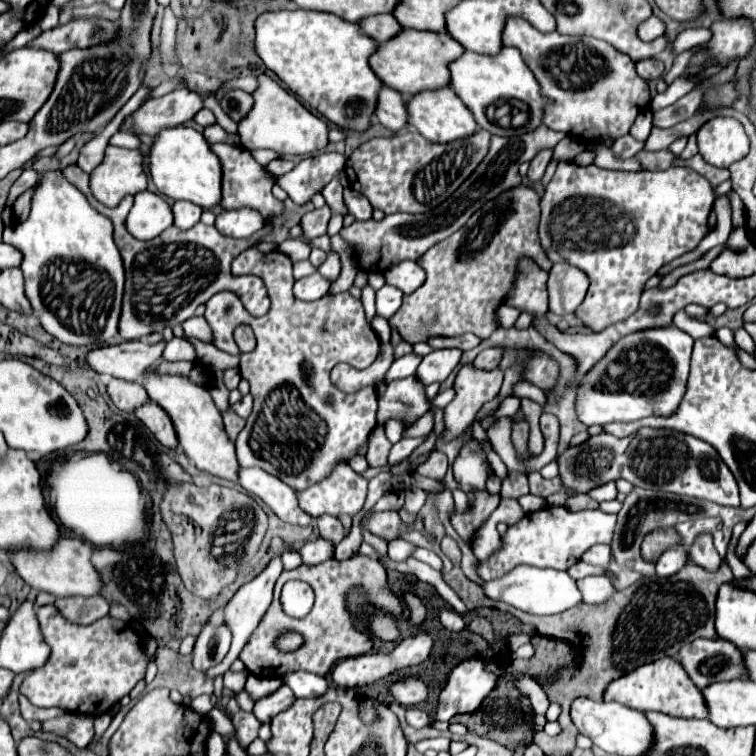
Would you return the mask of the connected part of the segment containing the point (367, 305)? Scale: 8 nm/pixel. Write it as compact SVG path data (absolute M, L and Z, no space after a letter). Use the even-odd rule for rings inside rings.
M366 285L362 289L362 303L364 303L364 309L366 309L368 321L372 321L372 317L376 315L376 311L374 311L374 297L376 297L376 291L370 285Z

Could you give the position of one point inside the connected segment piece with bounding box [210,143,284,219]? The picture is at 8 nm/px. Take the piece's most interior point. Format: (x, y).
(244, 183)

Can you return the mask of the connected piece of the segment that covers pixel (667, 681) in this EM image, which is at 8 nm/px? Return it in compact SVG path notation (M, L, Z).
M662 657L654 663L646 663L614 679L604 689L604 701L616 701L638 711L660 711L672 717L704 719L708 715L708 709L704 709L704 697L700 697L700 689L684 673L684 667L678 665L678 661L672 657Z

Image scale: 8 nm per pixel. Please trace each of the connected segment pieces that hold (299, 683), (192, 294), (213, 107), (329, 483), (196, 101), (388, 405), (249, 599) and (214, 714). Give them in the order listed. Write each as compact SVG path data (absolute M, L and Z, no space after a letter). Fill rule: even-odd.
M290 671L282 677L282 681L294 691L296 697L316 697L328 689L324 677L308 673L308 671Z
M78 165L66 167L64 175L72 185L76 185L88 197L92 207L96 207L102 215L110 217L114 223L114 241L122 253L122 261L126 269L126 285L124 285L122 313L120 313L120 327L118 327L118 335L122 339L126 341L140 339L154 331L164 331L164 327L172 327L174 323L184 323L194 315L198 305L206 303L212 295L220 291L236 293L242 305L246 307L246 311L250 311L252 315L264 315L268 311L270 301L264 283L254 275L234 277L230 273L230 263L242 251L258 245L266 235L272 233L272 217L266 219L264 229L260 229L248 239L224 237L214 227L198 223L186 231L172 225L152 241L136 241L126 229L126 215L132 207L134 197L124 197L118 207L110 209L94 199L88 183L88 173L84 173Z
M208 97L208 99L204 101L204 105L206 105L206 107L210 107L210 111L212 111L216 117L216 122L223 129L225 129L228 133L238 133L237 123L230 119L226 113L224 113L216 99Z
M340 461L322 481L304 491L296 491L296 499L300 509L316 519L324 513L334 517L342 513L358 513L366 501L366 493L368 481L354 473L346 461Z
M174 89L164 97L150 99L140 109L136 109L120 127L120 131L148 133L156 135L158 129L168 129L172 125L186 123L202 109L202 99L188 89Z
M414 375L388 383L384 395L378 399L378 417L398 419L404 423L404 429L414 425L428 409L430 401L424 395L424 385Z
M276 555L276 557L270 559L270 563L268 563L252 581L244 583L244 585L234 593L234 597L226 603L224 621L226 621L226 625L232 629L232 647L230 647L228 655L224 657L224 661L222 661L220 665L216 665L216 667L212 667L212 669L206 671L206 675L208 675L210 679L214 679L216 675L226 673L226 671L230 669L232 661L238 657L240 649L246 645L246 641L248 641L248 637L252 635L254 627L260 623L260 615L262 615L262 613L268 609L268 605L272 603L274 583L276 583L276 579L280 577L280 573L282 573L282 559L280 559L280 555Z
M214 707L210 713L208 713L210 721L212 721L212 729L218 731L220 735L228 735L228 737L234 737L234 729L232 729L232 723L226 719L226 715L222 711L218 711L218 707Z

